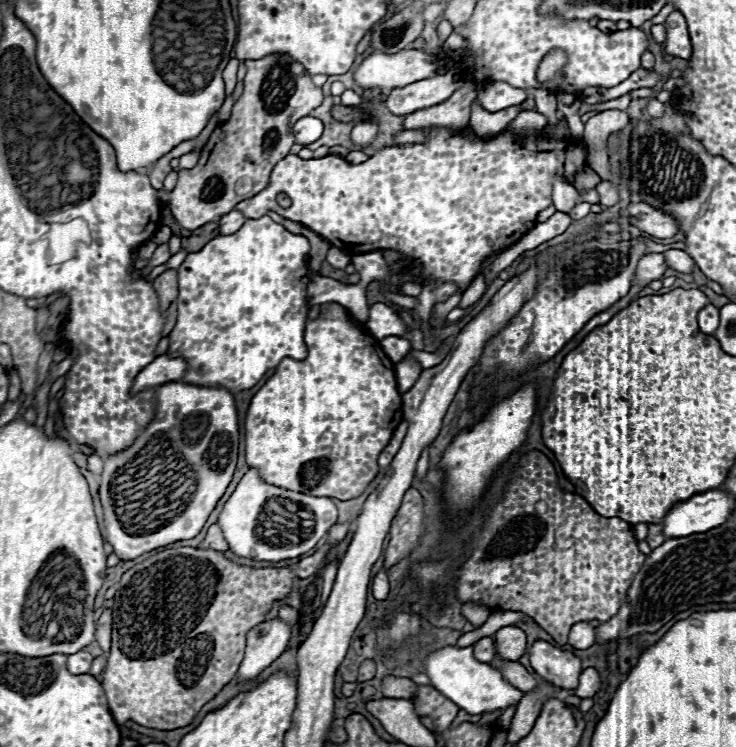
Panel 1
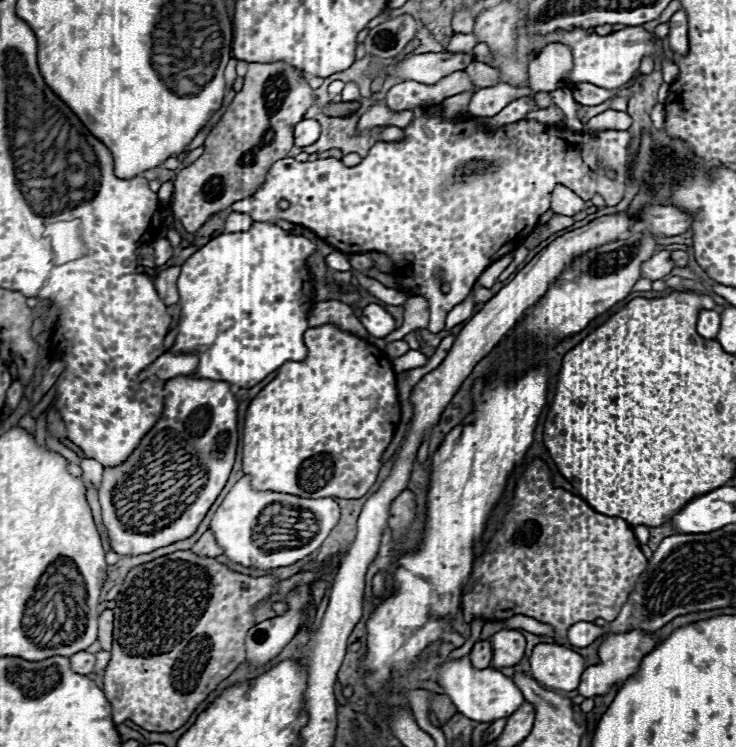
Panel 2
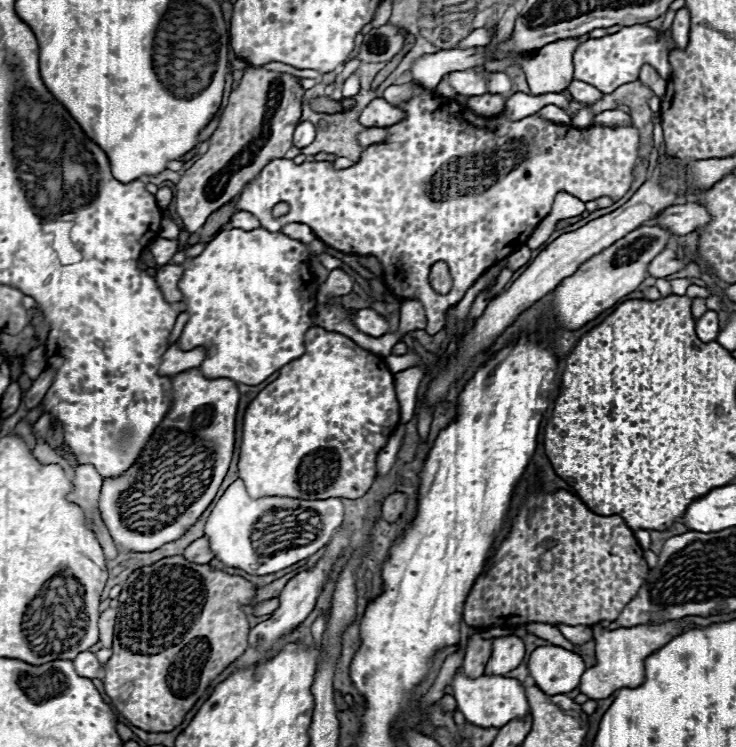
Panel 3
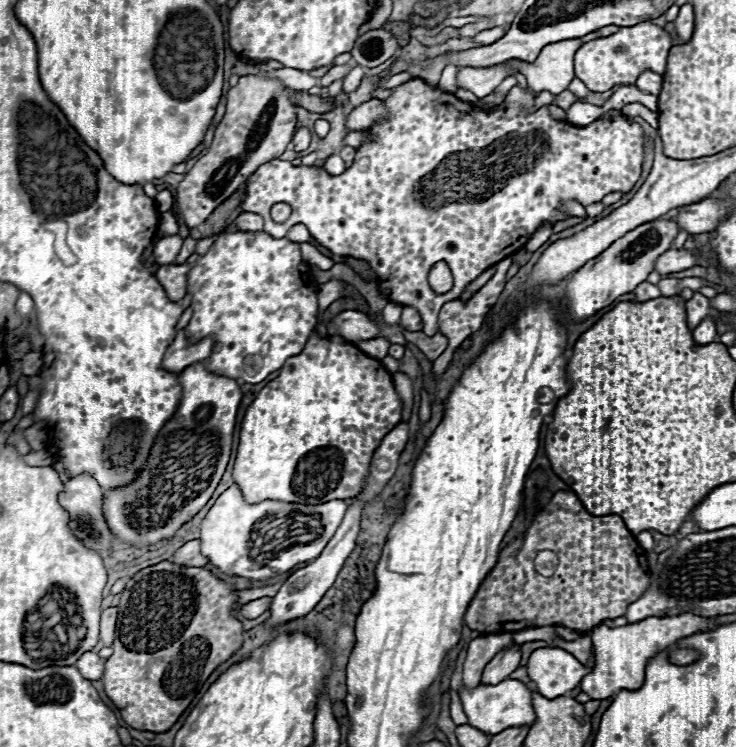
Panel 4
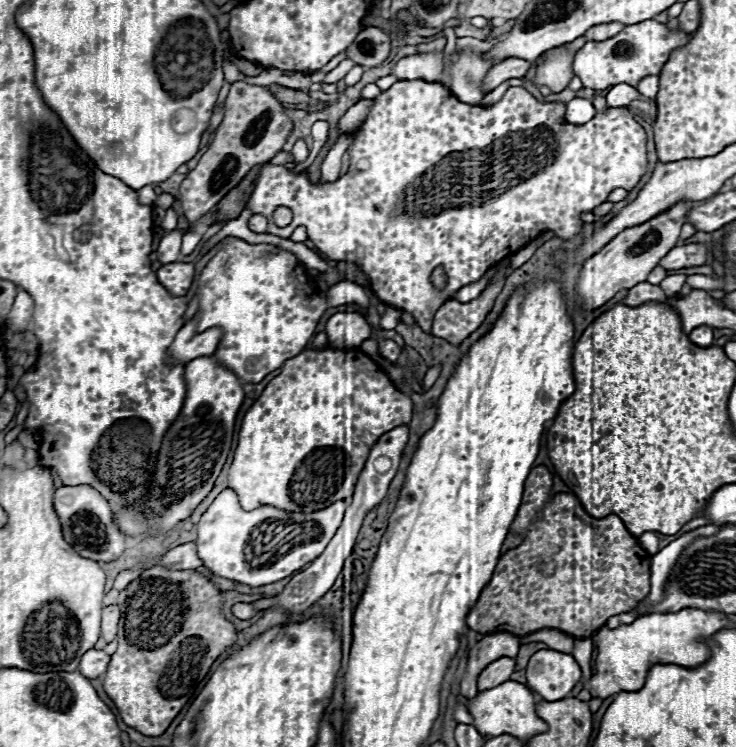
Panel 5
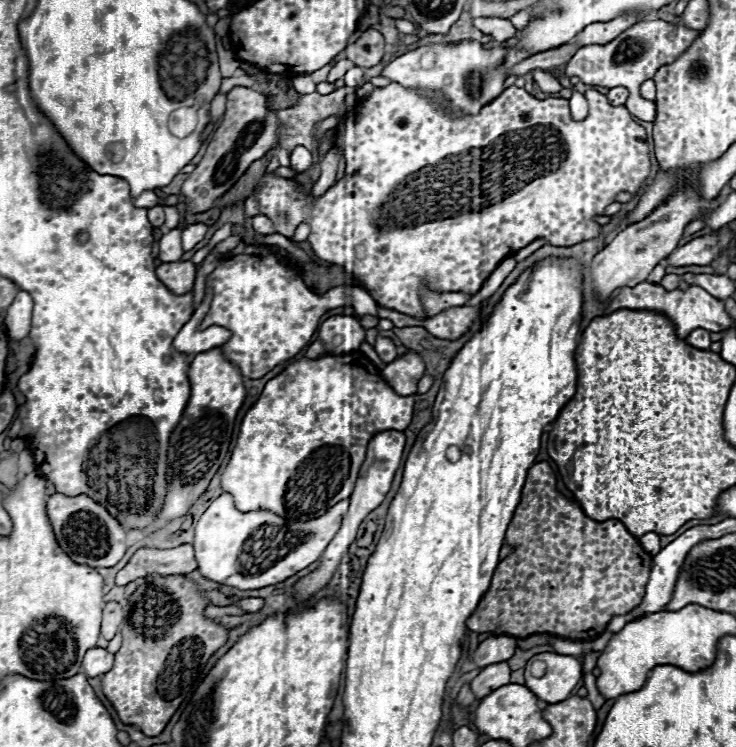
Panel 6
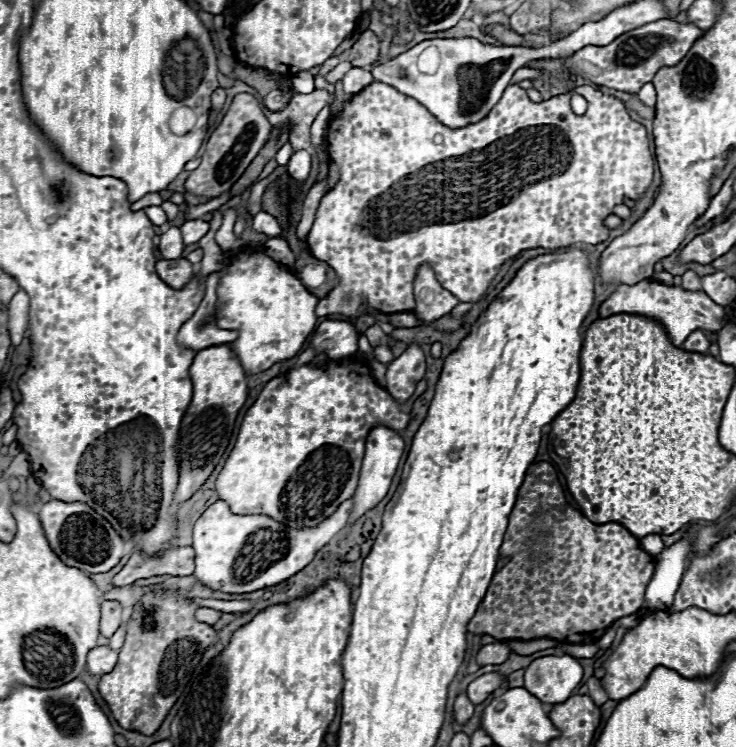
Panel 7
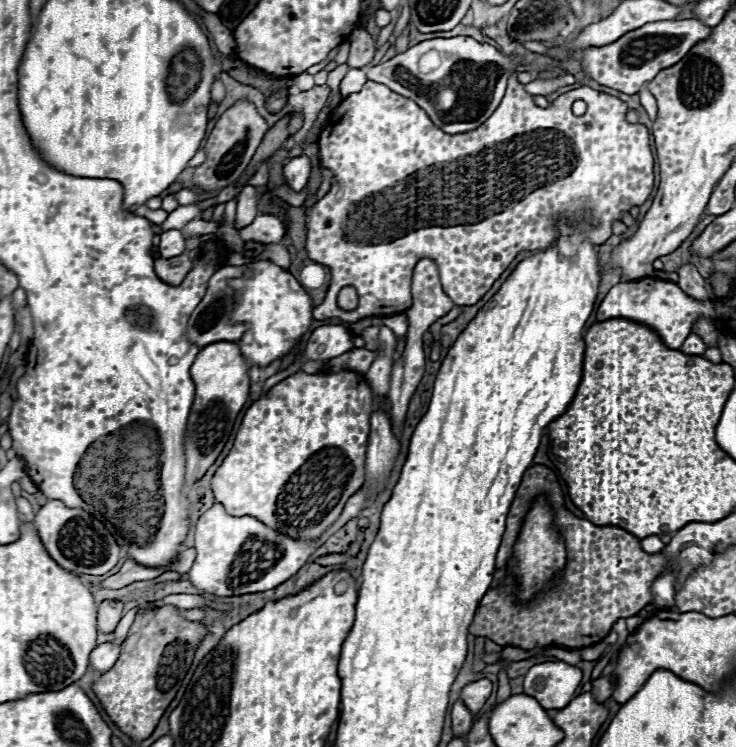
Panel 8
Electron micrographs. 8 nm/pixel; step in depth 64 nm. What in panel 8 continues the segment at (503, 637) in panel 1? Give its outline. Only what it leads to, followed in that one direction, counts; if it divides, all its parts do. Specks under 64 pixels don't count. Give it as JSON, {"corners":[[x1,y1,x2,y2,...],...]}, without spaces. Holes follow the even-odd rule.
{"corners":[[482,678,482,680,476,680,476,682,468,682,462,688,460,700,472,712,472,716,476,716,482,710,482,706,486,704,490,692,492,692,492,682,488,678]]}

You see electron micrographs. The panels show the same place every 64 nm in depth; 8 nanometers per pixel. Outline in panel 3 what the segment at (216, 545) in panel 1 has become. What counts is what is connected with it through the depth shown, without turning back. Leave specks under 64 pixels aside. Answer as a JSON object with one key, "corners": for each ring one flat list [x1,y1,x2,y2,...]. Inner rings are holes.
{"corners":[[206,538,194,540,190,546,186,546,186,550,182,552,182,556,186,560,196,562,196,564,208,564,214,558,214,554,208,550,208,540]]}

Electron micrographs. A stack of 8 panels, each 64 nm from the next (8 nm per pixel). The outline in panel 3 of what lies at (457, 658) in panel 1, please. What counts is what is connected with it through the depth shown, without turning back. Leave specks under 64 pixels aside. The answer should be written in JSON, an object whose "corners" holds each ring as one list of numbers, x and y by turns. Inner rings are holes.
{"corners":[[460,668,454,674,450,688,454,692,458,710,464,714,466,722,480,726,480,728,502,728,504,724,508,724,508,720,524,718,524,716,530,714,530,706,528,706,528,700,526,700,524,686,514,678,480,676,476,680,468,680,466,674,462,672,462,668]]}

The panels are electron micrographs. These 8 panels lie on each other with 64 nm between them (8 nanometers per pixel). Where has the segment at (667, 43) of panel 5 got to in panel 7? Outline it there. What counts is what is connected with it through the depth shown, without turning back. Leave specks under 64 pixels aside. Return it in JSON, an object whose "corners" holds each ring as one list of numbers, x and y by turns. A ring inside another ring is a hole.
{"corners":[[676,20,648,22,640,28,624,32,608,46,586,46,578,50,568,60,570,62,568,70,598,86,614,88,628,94,638,94,638,90,646,82,650,82,660,68,678,64,700,36,704,36,704,30,700,30,692,22,676,22]]}

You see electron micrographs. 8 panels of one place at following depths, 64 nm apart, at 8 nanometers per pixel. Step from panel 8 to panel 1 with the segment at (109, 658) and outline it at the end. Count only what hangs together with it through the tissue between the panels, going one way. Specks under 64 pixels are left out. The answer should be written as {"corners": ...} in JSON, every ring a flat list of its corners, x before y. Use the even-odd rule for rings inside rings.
{"corners":[[76,652,76,654,70,654,68,656,68,670,72,674,88,674,90,666,92,666,92,660,94,656,88,654,88,652]]}

